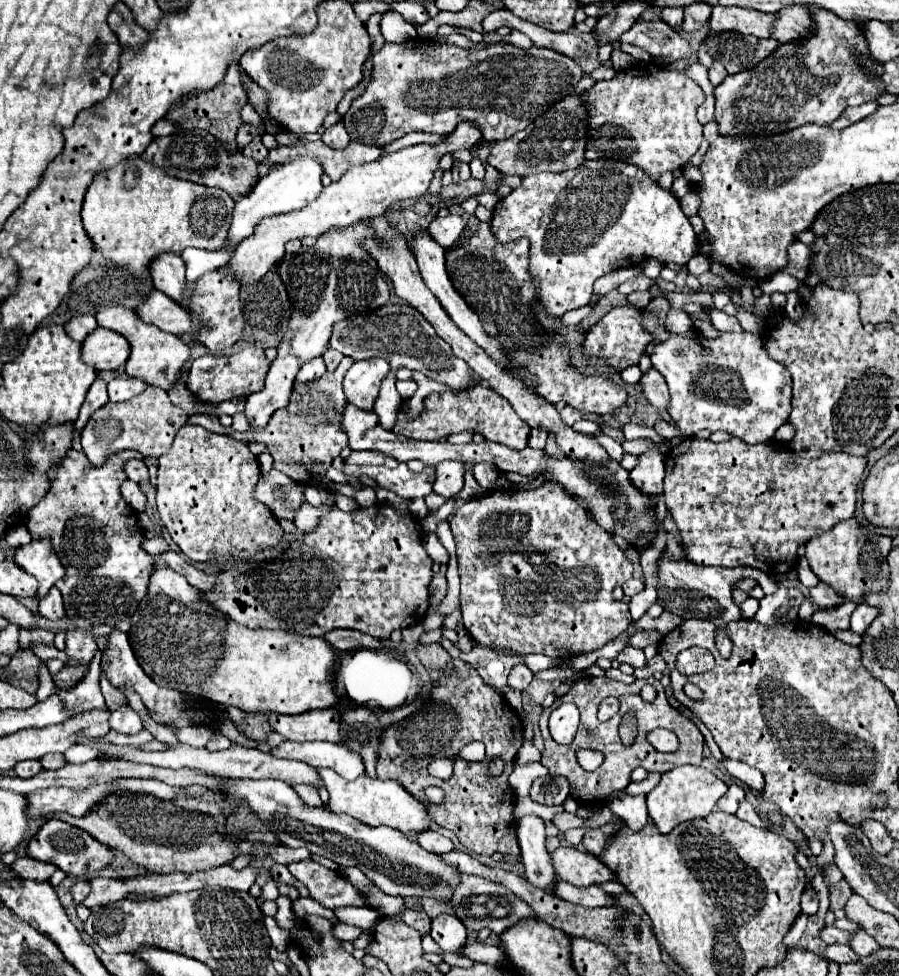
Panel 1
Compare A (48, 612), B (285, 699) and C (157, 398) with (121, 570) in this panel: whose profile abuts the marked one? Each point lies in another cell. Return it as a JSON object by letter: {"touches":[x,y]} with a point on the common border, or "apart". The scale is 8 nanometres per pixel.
{"A":{"touches":[62,599]},"B":{"touches":[141,600]},"C":{"touches":[113,453]}}

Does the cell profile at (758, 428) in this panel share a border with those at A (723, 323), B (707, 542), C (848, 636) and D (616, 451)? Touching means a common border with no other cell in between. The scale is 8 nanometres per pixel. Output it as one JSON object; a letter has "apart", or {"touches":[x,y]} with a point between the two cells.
{"A":{"touches":[731,331]},"B":{"touches":[751,444]},"C":"apart","D":"apart"}

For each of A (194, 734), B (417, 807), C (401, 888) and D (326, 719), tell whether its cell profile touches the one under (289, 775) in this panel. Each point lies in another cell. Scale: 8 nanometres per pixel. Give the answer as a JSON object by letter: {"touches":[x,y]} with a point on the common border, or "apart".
{"A":{"touches":[192,745]},"B":{"touches":[320,776]},"C":{"touches":[262,779]},"D":"apart"}

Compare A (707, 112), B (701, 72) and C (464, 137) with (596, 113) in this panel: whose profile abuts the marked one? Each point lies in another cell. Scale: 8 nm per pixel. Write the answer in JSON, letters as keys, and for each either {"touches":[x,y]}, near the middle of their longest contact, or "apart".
{"A":{"touches":[697,110]},"B":{"touches":[695,81]},"C":"apart"}

